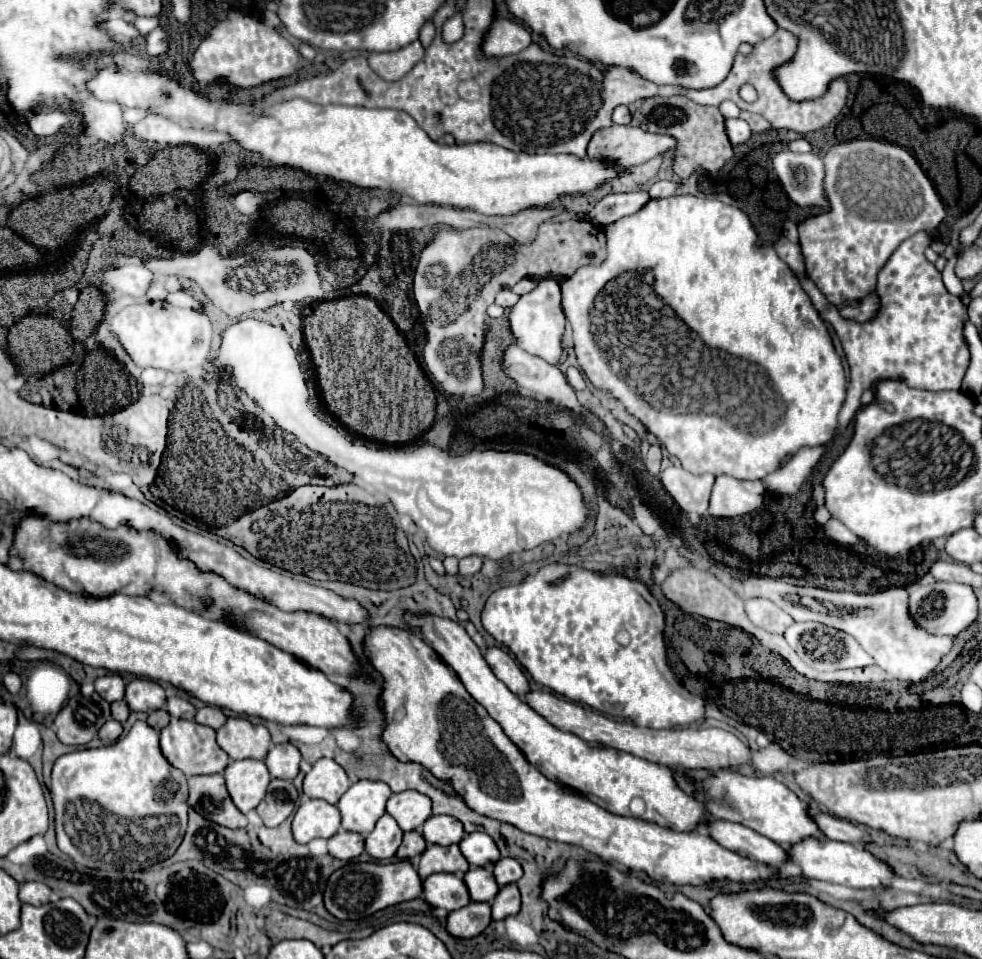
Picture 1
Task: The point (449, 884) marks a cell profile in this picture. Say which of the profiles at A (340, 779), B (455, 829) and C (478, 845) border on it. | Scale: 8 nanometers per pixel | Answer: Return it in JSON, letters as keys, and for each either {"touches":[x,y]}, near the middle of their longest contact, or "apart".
{"A":"apart","B":"apart","C":"apart"}

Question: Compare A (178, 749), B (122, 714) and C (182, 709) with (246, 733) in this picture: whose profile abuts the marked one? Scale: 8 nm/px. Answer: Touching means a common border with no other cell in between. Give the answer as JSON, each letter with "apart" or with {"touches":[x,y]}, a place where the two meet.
{"A":{"touches":[221,747]},"B":"apart","C":"apart"}

